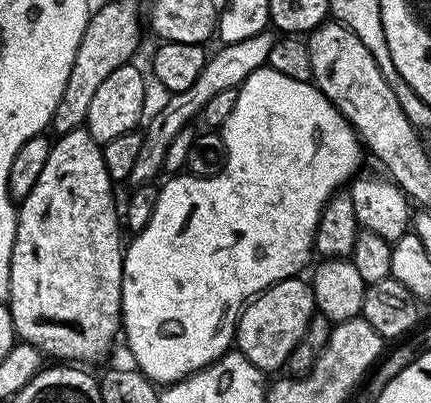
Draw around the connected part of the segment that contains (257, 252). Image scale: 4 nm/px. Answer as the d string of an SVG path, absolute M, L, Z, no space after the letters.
M268 66L255 70L237 89L235 110L231 110L231 118L227 118L227 122L220 129L220 134L227 146L225 169L218 176L174 175L170 179L173 181L157 193L155 214L151 214L151 222L147 222L145 229L132 237L133 241L130 244L128 241L123 252L121 261L123 340L125 336L126 342L129 343L129 352L134 360L132 363L147 379L158 386L168 386L177 383L178 380L186 380L191 374L203 370L209 364L214 364L219 357L234 347L237 319L241 316L241 309L266 288L270 288L281 280L292 280L300 273L297 271L308 262L309 252L311 256L314 251L313 231L317 228L325 203L346 181L358 175L357 167L361 164L361 152L363 156L363 145L358 140L356 132L345 121L341 111L322 94L316 84L295 82L295 78L286 78L285 75L279 74L279 70Z

